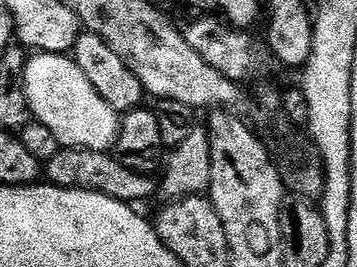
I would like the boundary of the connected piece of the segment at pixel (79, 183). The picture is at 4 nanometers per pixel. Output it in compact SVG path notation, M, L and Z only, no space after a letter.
M61 148L54 159L50 159L42 169L47 184L57 185L63 189L85 189L91 193L101 193L110 199L137 203L148 201L152 196L157 196L158 181L155 176L138 171L130 171L120 162L119 157L111 152L90 151L89 149Z

